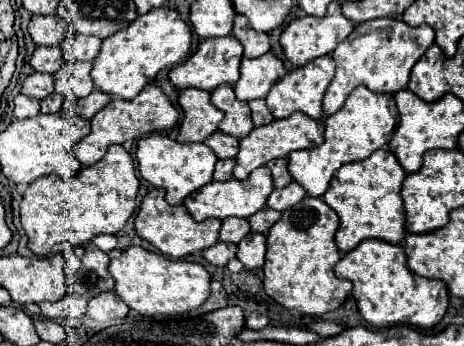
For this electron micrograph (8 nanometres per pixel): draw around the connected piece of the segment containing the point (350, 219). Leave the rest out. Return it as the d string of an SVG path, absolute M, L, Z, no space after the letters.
M376 150L366 160L344 164L332 178L324 202L338 214L340 228L336 232L336 246L340 252L354 250L366 238L380 238L392 244L404 240L406 232L406 210L402 200L402 182L406 172L398 164L390 150Z

